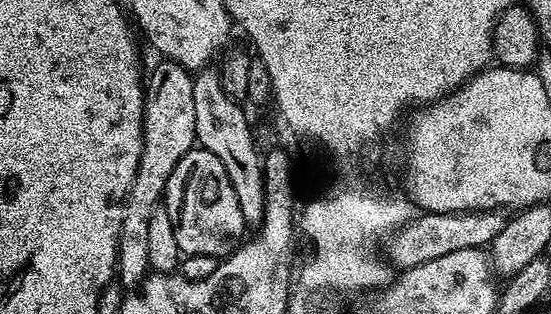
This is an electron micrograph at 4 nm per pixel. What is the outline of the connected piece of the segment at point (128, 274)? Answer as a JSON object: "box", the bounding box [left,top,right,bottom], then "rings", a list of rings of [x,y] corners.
{"box":[115,59,197,290],"rings":[[[161,59],[159,63],[160,65],[149,76],[148,73],[146,76],[146,101],[144,103],[146,131],[142,142],[142,158],[138,174],[134,174],[134,182],[124,200],[122,230],[118,236],[115,279],[125,290],[139,288],[144,277],[149,275],[150,217],[154,215],[156,208],[161,207],[164,191],[170,182],[170,174],[174,174],[174,166],[182,162],[182,158],[191,148],[197,147],[194,130],[193,73],[173,60]]]}

